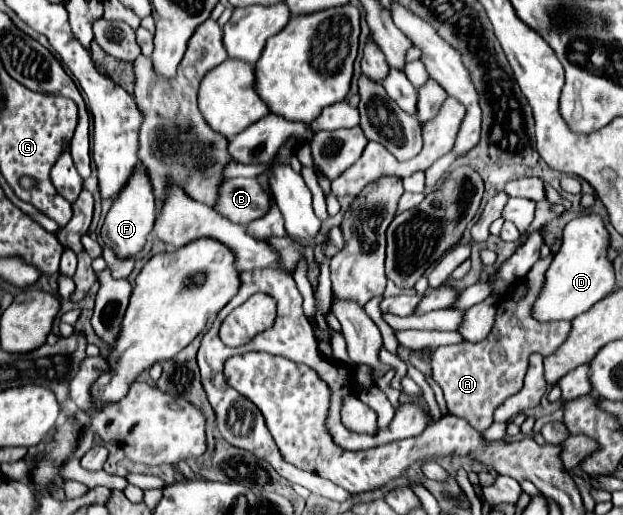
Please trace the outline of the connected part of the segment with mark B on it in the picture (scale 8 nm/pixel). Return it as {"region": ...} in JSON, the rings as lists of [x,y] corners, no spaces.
{"region":[[[237,177],[221,183],[213,209],[233,223],[247,225],[253,219],[259,219],[267,207],[269,195],[261,189],[257,179]]]}

